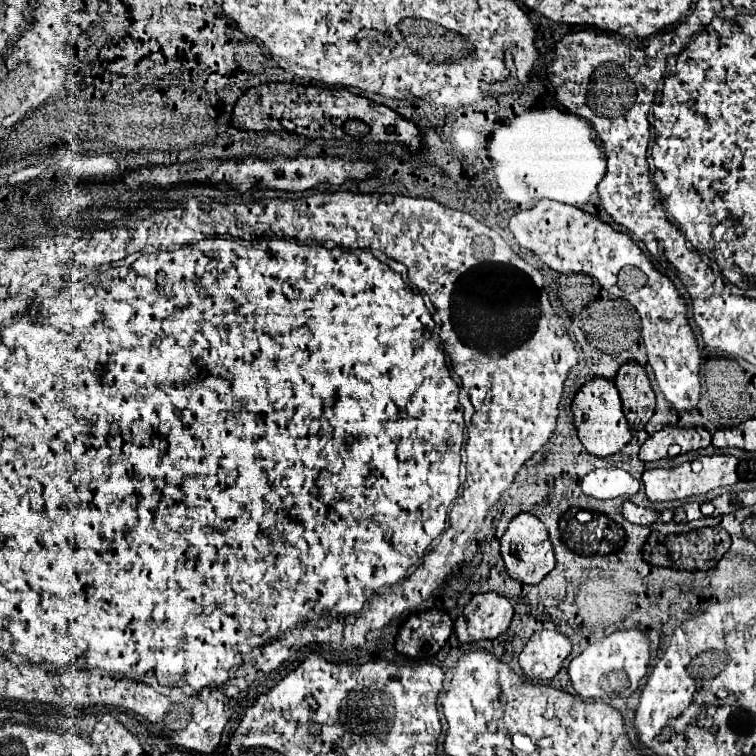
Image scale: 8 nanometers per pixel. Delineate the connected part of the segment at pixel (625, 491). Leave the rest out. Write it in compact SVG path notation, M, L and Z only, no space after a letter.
M597 468L591 470L581 480L583 492L591 498L601 498L601 500L631 496L639 490L639 486L641 486L639 480L621 468Z

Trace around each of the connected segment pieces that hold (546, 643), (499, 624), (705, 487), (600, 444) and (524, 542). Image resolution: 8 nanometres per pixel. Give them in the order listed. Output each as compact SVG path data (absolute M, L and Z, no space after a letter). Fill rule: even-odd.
M557 630L535 632L519 654L519 666L527 680L551 680L571 652L571 642Z
M485 592L471 598L453 628L459 642L477 642L485 638L493 640L507 630L511 618L513 608L509 600L497 592Z
M715 454L715 456L699 456L695 462L683 462L675 468L653 468L643 472L645 494L651 502L665 502L665 500L683 500L693 494L707 494L719 486L731 486L737 482L737 458L729 454Z
M595 376L589 382L585 382L575 394L571 402L571 410L575 416L575 428L579 432L579 440L587 448L587 452L605 458L609 454L619 452L631 440L631 430L621 410L621 398L613 380Z
M517 514L511 520L507 532L501 538L501 556L507 566L509 576L523 584L539 584L543 576L547 576L555 568L555 556L553 556L553 548L549 542L549 534L543 522L535 518L533 514ZM513 548L517 550L517 556L511 552Z

